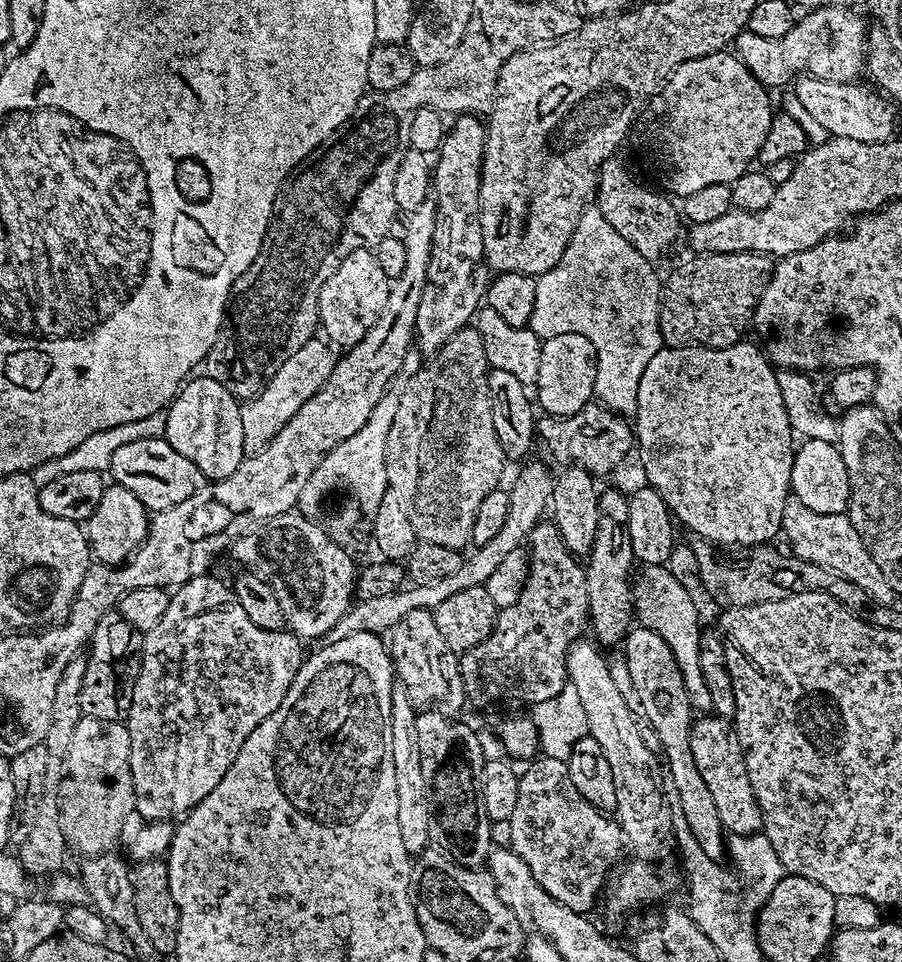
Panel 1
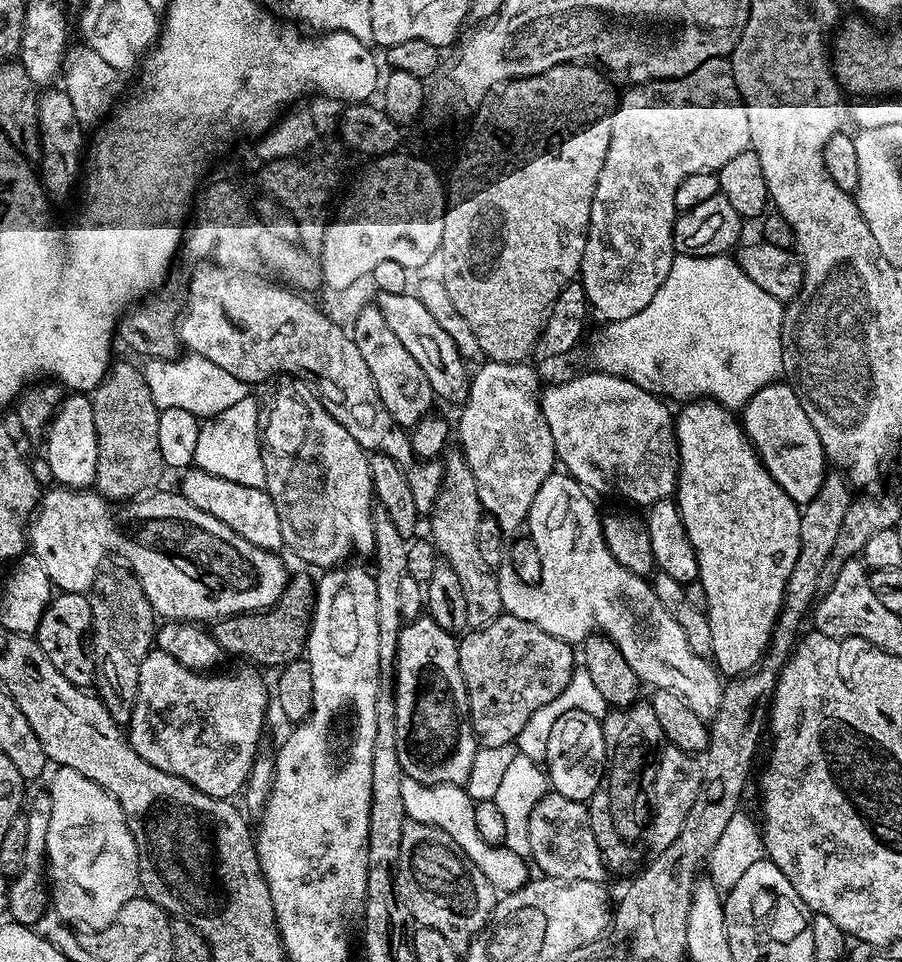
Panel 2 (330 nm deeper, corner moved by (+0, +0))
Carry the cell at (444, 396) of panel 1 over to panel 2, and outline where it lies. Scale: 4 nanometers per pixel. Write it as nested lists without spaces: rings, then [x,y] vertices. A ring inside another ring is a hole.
[[[459,451],[450,452],[442,460],[444,478],[440,482],[440,493],[436,495],[436,503],[433,504],[430,513],[432,519],[430,539],[436,545],[443,563],[449,564],[454,574],[458,574],[458,582],[462,582],[462,590],[466,594],[468,628],[479,630],[497,620],[504,612],[502,594],[498,594],[496,572],[490,566],[486,566],[482,554],[478,554],[478,522],[482,509],[476,493],[474,474]]]

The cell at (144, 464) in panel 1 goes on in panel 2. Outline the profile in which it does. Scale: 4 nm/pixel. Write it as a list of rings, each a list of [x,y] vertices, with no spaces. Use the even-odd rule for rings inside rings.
[[[195,466],[189,467],[181,476],[184,477],[178,487],[179,495],[198,506],[198,510],[218,518],[218,522],[230,526],[234,534],[246,538],[246,542],[254,542],[254,546],[262,550],[279,553],[285,547],[274,501],[264,488],[242,486],[238,482],[230,482],[230,478],[218,478]]]

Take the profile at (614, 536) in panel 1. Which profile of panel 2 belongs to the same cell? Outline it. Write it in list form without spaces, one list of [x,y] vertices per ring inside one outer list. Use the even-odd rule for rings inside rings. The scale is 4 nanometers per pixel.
[[[637,702],[628,708],[609,711],[603,717],[602,727],[606,742],[604,777],[600,780],[598,790],[594,790],[592,799],[587,801],[590,826],[594,830],[600,853],[604,855],[605,865],[635,869],[645,859],[650,793],[656,761],[666,743],[664,731],[662,726],[658,726],[658,718],[648,702]]]

